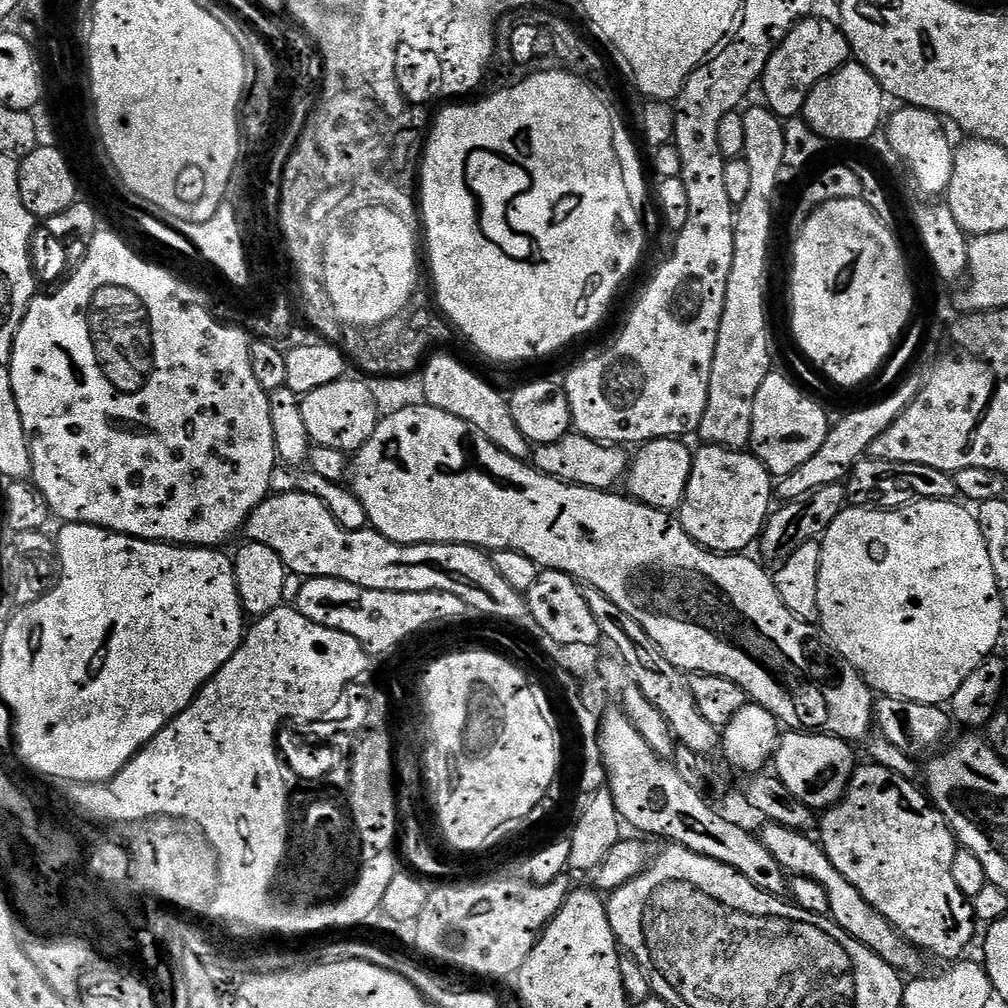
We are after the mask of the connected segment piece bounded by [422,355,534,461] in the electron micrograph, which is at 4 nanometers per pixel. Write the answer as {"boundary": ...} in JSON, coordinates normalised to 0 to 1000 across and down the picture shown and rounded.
{"boundary":[[[432,353],[419,365],[420,396],[435,407],[442,407],[442,411],[450,411],[450,415],[458,415],[458,419],[466,422],[471,429],[490,438],[490,442],[494,442],[498,450],[506,450],[506,454],[523,457],[529,451],[530,444],[522,431],[514,427],[514,419],[510,419],[505,394],[499,393],[494,386],[487,385],[474,370],[467,369],[458,358],[451,357],[448,353]]]}

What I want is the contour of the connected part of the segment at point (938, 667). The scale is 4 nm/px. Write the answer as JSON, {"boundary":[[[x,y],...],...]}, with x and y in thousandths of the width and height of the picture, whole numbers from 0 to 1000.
{"boundary":[[[912,496],[909,500],[888,506],[839,502],[833,507],[831,514],[823,518],[813,537],[815,550],[812,565],[813,622],[821,636],[828,641],[830,649],[856,671],[866,688],[903,696],[939,699],[946,692],[950,681],[954,681],[954,677],[958,677],[958,673],[962,673],[962,669],[966,669],[966,665],[970,665],[970,661],[974,661],[974,657],[981,654],[987,648],[984,646],[992,639],[998,605],[990,589],[990,573],[986,573],[986,561],[982,559],[982,549],[978,547],[978,534],[974,534],[968,509],[964,506],[959,508],[955,502],[957,503],[955,499],[948,496]]]}

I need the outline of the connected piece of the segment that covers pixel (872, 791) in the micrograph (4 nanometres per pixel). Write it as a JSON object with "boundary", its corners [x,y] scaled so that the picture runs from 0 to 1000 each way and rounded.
{"boundary":[[[858,756],[854,762],[852,759],[846,765],[844,774],[841,775],[841,785],[813,811],[812,833],[817,845],[823,851],[823,855],[831,863],[831,867],[835,867],[839,871],[839,875],[843,875],[843,879],[850,881],[855,887],[855,891],[859,891],[859,895],[863,895],[863,899],[867,899],[867,903],[871,903],[873,907],[880,911],[904,937],[908,937],[910,940],[916,942],[922,949],[930,948],[933,952],[948,954],[955,949],[952,947],[959,942],[960,936],[967,931],[970,917],[966,912],[963,892],[956,889],[954,883],[950,883],[949,877],[946,876],[944,864],[946,863],[946,851],[950,844],[948,828],[945,827],[942,818],[937,814],[937,809],[931,805],[929,799],[925,797],[924,793],[914,783],[913,787],[909,781],[910,779],[906,775],[895,772],[895,768],[887,768],[887,764],[879,764],[873,758]]]}

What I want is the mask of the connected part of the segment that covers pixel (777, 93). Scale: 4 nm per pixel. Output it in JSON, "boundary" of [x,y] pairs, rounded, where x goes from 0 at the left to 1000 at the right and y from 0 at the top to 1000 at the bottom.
{"boundary":[[[810,19],[792,20],[782,31],[778,41],[770,47],[764,62],[760,62],[756,80],[757,102],[775,117],[795,114],[804,89],[808,89],[812,81],[827,73],[836,63],[842,63],[845,56],[845,47],[841,45],[841,39],[832,23],[825,21],[824,24],[821,20]]]}

